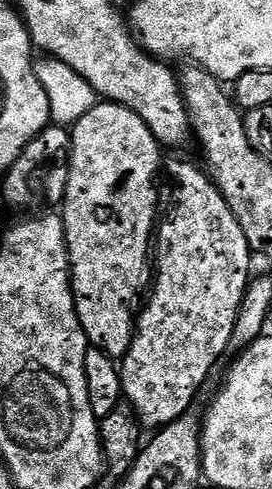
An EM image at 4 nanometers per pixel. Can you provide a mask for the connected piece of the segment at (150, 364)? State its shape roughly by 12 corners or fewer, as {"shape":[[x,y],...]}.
{"shape":[[173,159],[157,284],[119,363],[145,429],[229,351],[249,242],[206,168]]}

